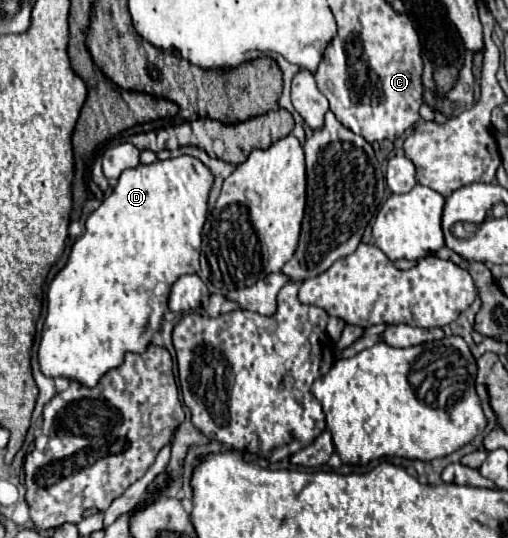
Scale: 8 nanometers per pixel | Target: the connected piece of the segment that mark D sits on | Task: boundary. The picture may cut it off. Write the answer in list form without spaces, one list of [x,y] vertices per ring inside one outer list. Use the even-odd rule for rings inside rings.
[[[181,155],[175,159],[165,159],[165,161],[155,161],[149,165],[137,165],[131,169],[125,169],[113,189],[113,193],[99,205],[99,209],[95,209],[85,223],[85,233],[75,241],[75,245],[71,247],[69,253],[69,261],[67,265],[57,273],[57,277],[51,281],[49,291],[47,291],[47,319],[43,325],[43,333],[41,333],[41,345],[39,345],[39,365],[41,371],[47,373],[47,377],[57,377],[57,375],[65,375],[69,379],[79,381],[81,385],[97,385],[99,377],[103,377],[109,369],[119,367],[123,363],[123,357],[127,351],[133,353],[143,353],[147,349],[147,345],[153,339],[153,333],[159,329],[163,313],[167,311],[167,293],[171,291],[171,285],[187,273],[197,273],[199,271],[199,253],[201,253],[201,231],[203,231],[203,223],[207,219],[207,197],[209,191],[213,187],[213,173],[211,169],[197,157],[193,155]]]

